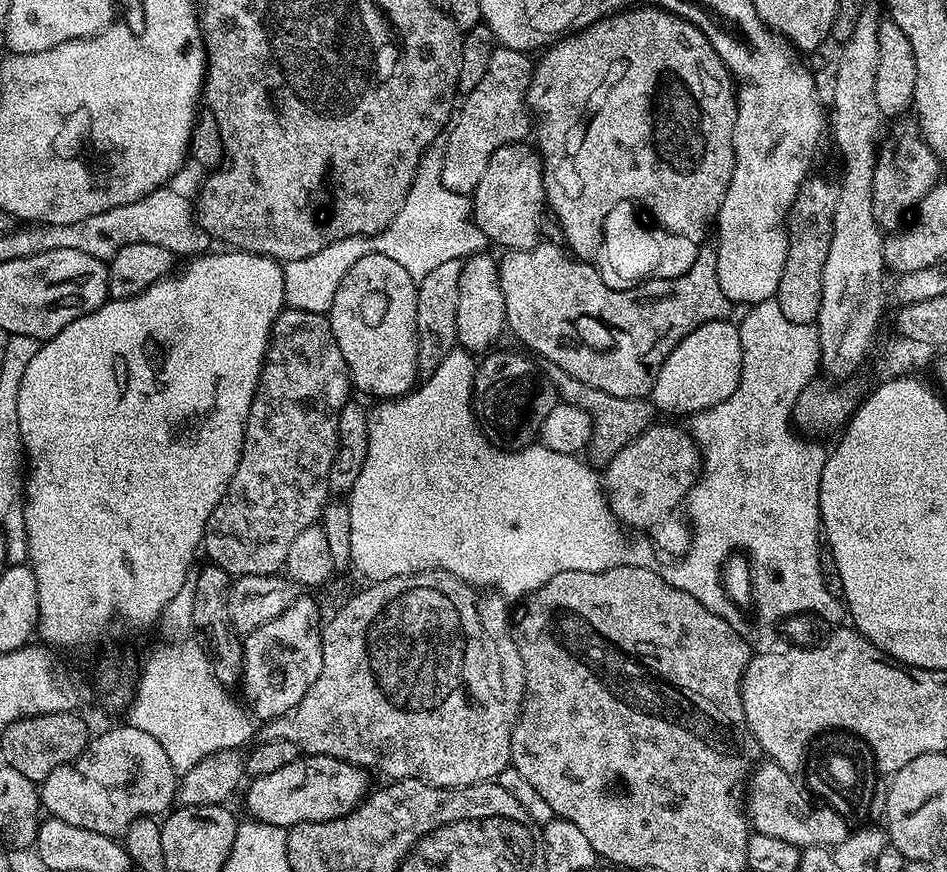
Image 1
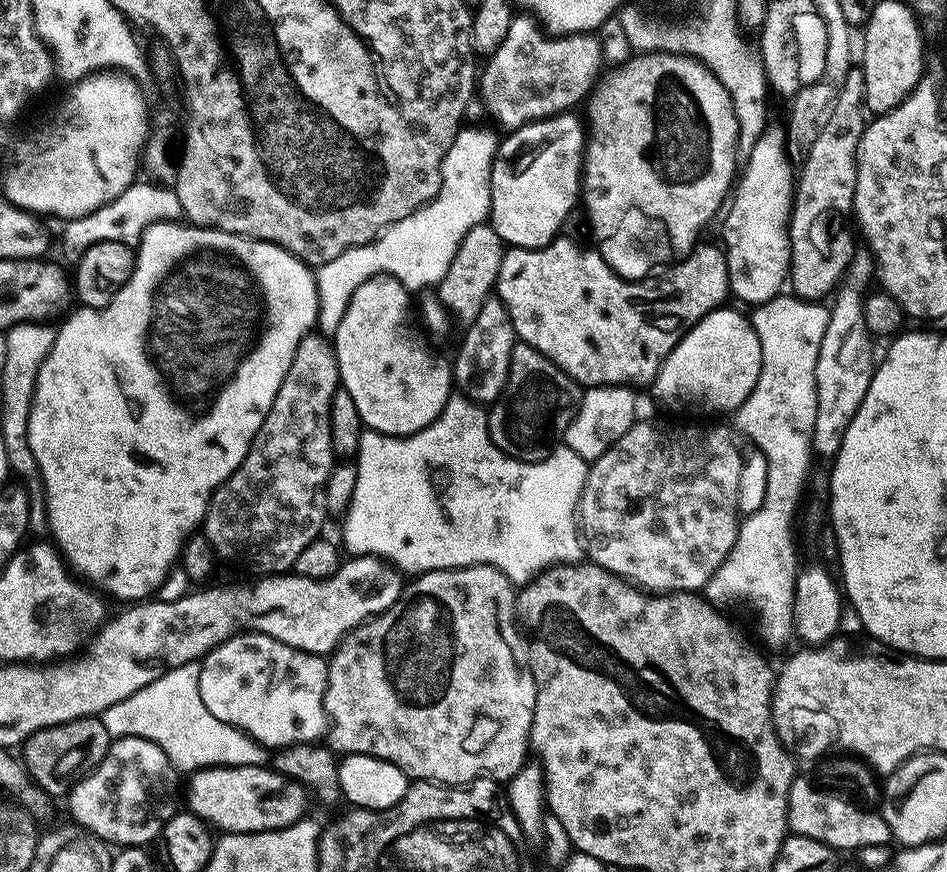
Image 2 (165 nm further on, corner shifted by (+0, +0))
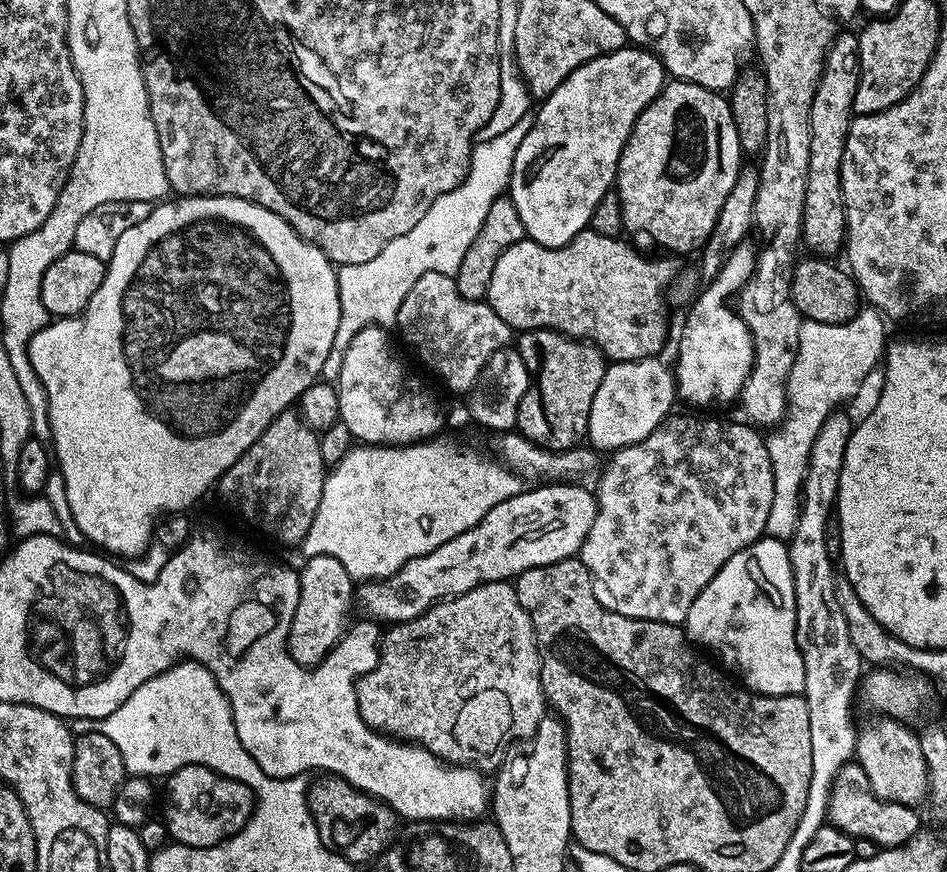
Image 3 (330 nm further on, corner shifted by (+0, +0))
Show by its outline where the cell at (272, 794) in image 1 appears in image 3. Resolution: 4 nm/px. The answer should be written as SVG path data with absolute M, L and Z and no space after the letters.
M197 764L182 766L167 777L166 784L168 784L168 816L166 815L168 834L177 845L185 848L209 848L221 844L223 840L229 840L235 832L242 831L252 816L254 797L251 788L247 788L242 782L231 780L229 776L220 776L209 768Z

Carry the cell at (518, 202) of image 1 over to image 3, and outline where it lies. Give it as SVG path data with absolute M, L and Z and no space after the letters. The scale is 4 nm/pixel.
M625 46L578 66L550 95L543 97L541 104L544 105L535 109L530 130L514 154L512 177L507 186L527 239L547 248L561 248L591 225L594 206L598 206L602 194L615 185L616 167L634 122L638 122L642 110L654 102L665 83L664 63L654 52L639 46Z

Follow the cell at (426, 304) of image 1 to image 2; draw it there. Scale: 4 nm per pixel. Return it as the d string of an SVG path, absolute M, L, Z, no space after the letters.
M488 222L474 226L466 234L466 238L462 238L454 254L454 262L450 262L450 270L446 270L438 285L441 302L447 306L449 313L457 321L470 322L478 318L478 310L482 310L482 302L486 302L488 297L493 295L498 270L502 270L505 251L504 240L498 238L498 234Z

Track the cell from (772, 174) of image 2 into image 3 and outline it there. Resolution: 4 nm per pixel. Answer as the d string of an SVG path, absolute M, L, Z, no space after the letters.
M741 242L736 245L733 252L729 252L724 260L723 266L715 276L711 277L708 289L697 298L692 304L692 309L688 312L688 317L684 320L684 333L680 336L680 357L674 363L674 375L676 378L676 391L681 401L688 404L697 404L704 408L707 404L728 404L739 397L744 389L746 378L752 369L752 359L754 358L754 346L750 338L750 330L740 320L735 311L732 312L724 305L724 300L735 297L750 282L750 278L756 269L755 243L747 244Z

